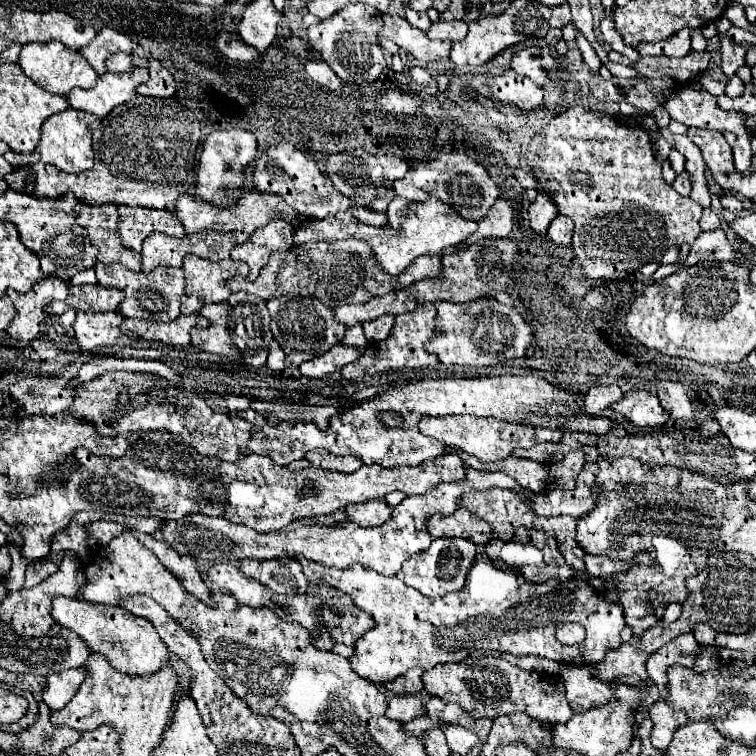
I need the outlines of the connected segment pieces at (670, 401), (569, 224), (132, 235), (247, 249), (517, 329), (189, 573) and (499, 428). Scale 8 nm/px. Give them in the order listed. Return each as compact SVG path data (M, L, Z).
M657 381L655 391L661 399L661 405L671 413L673 419L683 419L683 421L693 421L693 407L687 397L687 389L681 383L671 383L671 381Z
M557 215L549 225L547 237L549 237L549 241L553 241L559 247L569 247L571 237L573 237L573 221L565 215Z
M119 205L119 221L117 221L117 233L121 239L121 245L127 249L141 253L141 245L149 233L165 233L171 237L185 237L185 229L177 217L163 209L143 209L143 207L127 207Z
M281 219L269 221L267 227L257 229L247 243L235 245L231 257L249 265L249 281L259 277L259 271L267 265L269 255L275 251L287 251L293 245L293 225Z
M477 299L471 303L449 303L435 301L437 307L437 333L435 339L425 345L427 353L437 355L443 365L465 365L465 367L493 367L519 359L525 355L529 341L529 325L509 305L501 305L493 299Z
M135 531L135 537L141 539L141 543L147 545L161 559L161 563L185 585L185 589L191 595L195 595L197 599L201 599L205 605L213 605L213 599L209 595L209 589L203 583L203 579L199 577L199 571L195 567L195 559L193 557L179 555L177 551L169 549L165 543L157 541L153 535L145 535L145 533Z
M449 415L449 417L423 417L421 419L421 433L441 439L447 445L461 447L465 453L477 457L479 461L491 463L497 459L505 459L517 447L533 447L541 441L559 441L563 431L559 429L541 429L541 427L527 427L527 425L513 425L491 417L469 417L469 415Z

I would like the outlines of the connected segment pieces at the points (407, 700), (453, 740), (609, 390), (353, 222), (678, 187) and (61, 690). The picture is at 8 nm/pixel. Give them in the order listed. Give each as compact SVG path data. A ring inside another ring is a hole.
M399 695L389 701L389 707L387 707L389 719L407 723L407 721L413 721L415 717L421 717L421 715L425 715L425 707L417 695Z
M441 725L445 737L447 737L447 745L453 753L457 755L469 755L473 751L473 747L479 743L479 737L467 729L467 727L457 727L457 725Z
M605 385L605 387L591 387L585 395L585 413L589 415L601 415L611 403L621 401L623 391L617 385Z
M395 197L389 203L387 227L371 227L371 225L361 223L359 219L355 219L349 213L335 213L321 221L313 221L309 225L309 229L319 231L319 237L317 237L319 241L349 239L349 237L367 241L371 245L371 251L373 251L377 263L381 265L381 269L389 275L399 275L419 255L441 253L445 247L463 243L471 233L477 231L477 223L463 219L455 209L449 209L449 205L445 205L443 201L437 201L435 197L431 197L425 203L413 203L413 201L405 201L403 197ZM389 229L393 229L395 235L389 235Z
M683 171L681 175L677 175L677 179L673 181L673 189L675 189L679 195L683 195L683 197L689 195L691 183L689 183L689 173L687 173L687 171Z
M85 665L81 669L67 669L59 673L51 673L47 677L47 689L43 691L43 701L51 711L63 709L67 701L71 701L81 683L85 681L87 670Z

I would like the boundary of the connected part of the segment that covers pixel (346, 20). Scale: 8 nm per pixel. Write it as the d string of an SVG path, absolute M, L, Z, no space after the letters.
M351 3L347 5L347 11L339 11L337 15L323 19L319 25L313 25L307 29L307 43L309 51L313 51L321 61L325 61L337 77L347 85L371 85L375 83L385 67L385 55L377 43L377 33L383 27L381 13L375 11L371 5L363 3Z

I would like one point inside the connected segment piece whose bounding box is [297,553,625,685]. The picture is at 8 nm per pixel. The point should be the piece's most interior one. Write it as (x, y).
(497, 609)

